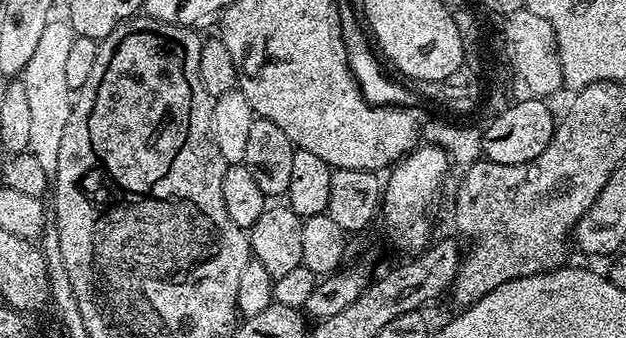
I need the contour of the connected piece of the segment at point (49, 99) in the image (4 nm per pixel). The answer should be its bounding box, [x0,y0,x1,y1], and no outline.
[19,18,75,181]

